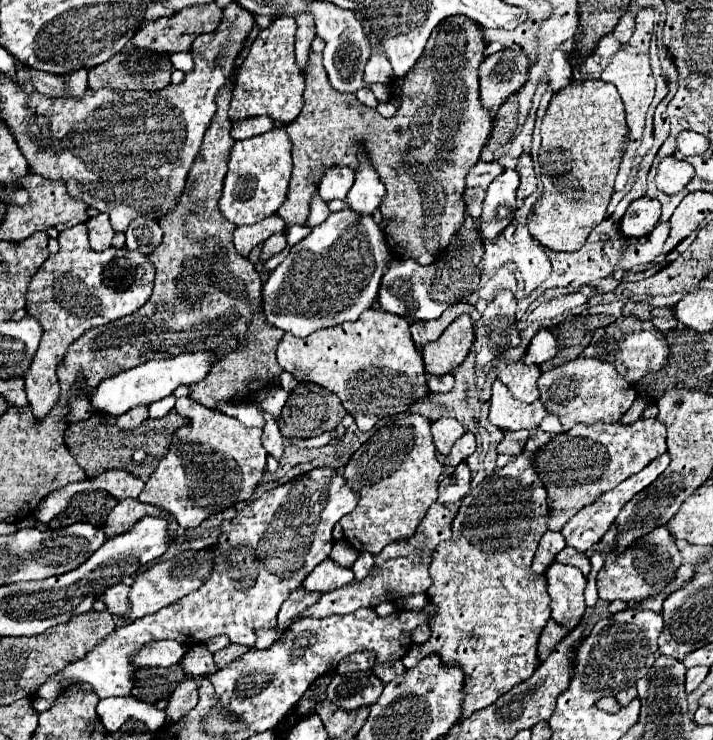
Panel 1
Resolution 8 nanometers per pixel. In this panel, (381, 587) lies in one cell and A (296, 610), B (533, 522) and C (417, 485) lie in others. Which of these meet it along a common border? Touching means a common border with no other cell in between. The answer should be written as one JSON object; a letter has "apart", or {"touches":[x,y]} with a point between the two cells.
{"A":{"touches":[310,605]},"B":{"touches":[433,552]},"C":{"touches":[411,537]}}

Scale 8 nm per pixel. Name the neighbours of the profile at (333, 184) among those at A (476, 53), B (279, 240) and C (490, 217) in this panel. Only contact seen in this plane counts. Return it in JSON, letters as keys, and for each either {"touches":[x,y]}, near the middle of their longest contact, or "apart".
{"A":{"touches":[332,167]},"B":"apart","C":"apart"}

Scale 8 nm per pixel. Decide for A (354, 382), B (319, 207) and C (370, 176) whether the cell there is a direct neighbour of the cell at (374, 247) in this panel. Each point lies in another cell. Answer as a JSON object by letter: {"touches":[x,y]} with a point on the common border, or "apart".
{"A":{"touches":[327,327]},"B":{"touches":[322,221]},"C":{"touches":[357,214]}}

